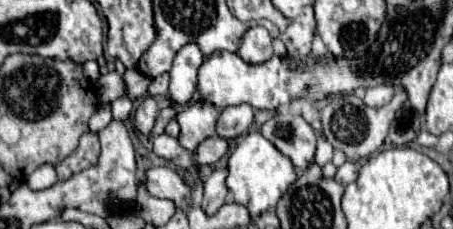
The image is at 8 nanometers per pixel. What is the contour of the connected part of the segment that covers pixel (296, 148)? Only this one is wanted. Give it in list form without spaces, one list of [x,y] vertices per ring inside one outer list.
[[[277,113],[261,127],[261,133],[289,157],[297,169],[303,171],[313,161],[317,135],[301,115]]]

